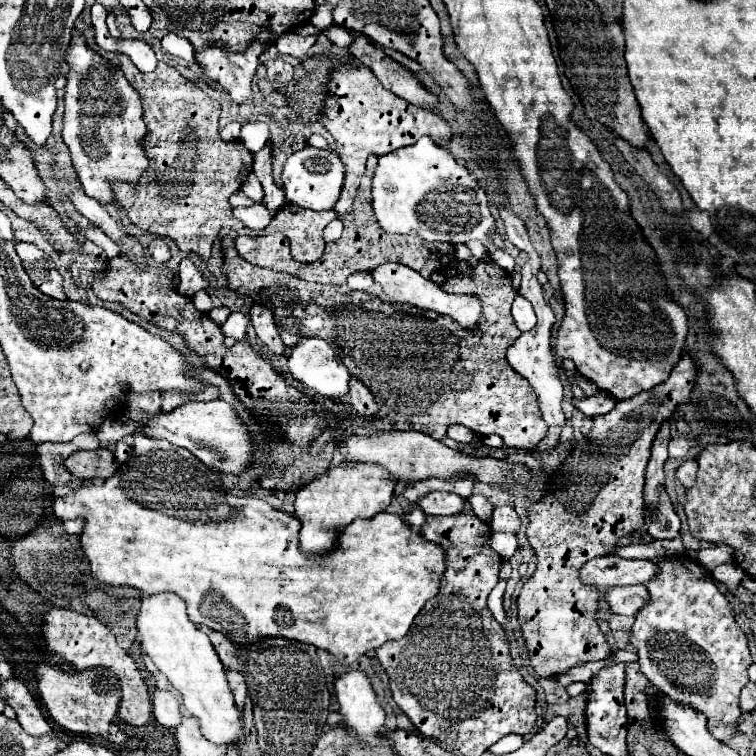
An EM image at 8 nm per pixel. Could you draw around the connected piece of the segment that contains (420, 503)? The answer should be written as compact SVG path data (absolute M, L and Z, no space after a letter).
M429 493L417 499L417 507L425 511L425 515L455 515L463 509L465 499L455 493Z

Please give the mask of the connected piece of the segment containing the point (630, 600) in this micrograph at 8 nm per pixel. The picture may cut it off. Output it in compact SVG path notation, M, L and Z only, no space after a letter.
M643 585L611 587L605 591L605 601L615 615L635 615L649 601L649 593Z

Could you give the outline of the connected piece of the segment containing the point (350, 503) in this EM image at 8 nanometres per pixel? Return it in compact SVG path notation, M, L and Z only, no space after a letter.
M339 463L307 483L295 493L295 517L301 521L299 545L307 555L321 555L335 547L335 529L349 525L357 517L375 517L391 503L395 479L379 465Z

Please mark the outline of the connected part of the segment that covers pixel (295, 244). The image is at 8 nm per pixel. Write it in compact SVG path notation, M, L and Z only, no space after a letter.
M287 203L277 211L265 231L285 231L293 258L306 258L306 263L312 263L323 254L325 242L321 231L333 219L337 219L335 211L299 209Z

